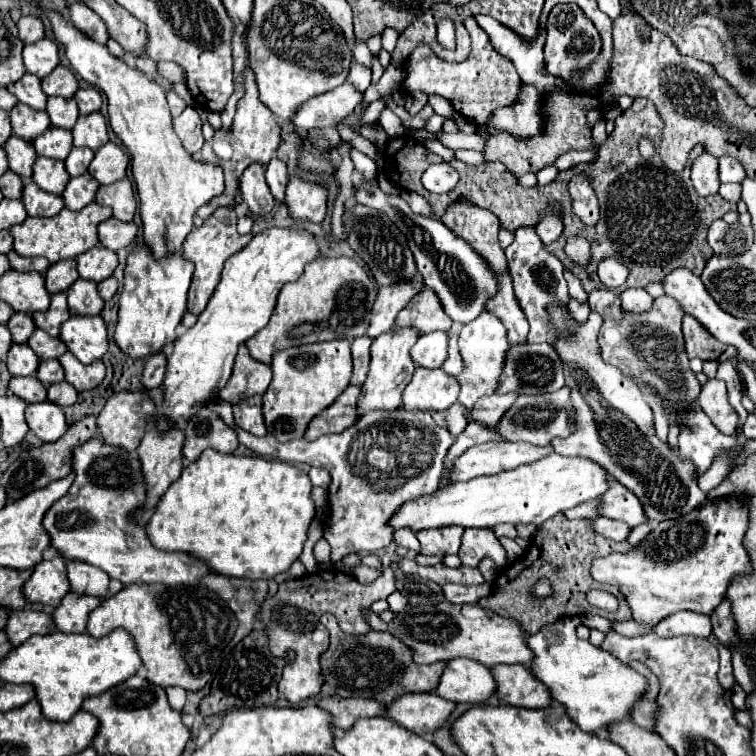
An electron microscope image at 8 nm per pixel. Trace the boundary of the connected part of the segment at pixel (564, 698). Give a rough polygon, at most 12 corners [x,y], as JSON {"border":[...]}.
{"border":[[529,636],[531,670],[583,732],[631,716],[645,676],[579,640]]}

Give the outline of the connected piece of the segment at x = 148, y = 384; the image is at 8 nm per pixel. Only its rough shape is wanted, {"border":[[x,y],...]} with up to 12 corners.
{"border":[[159,352],[147,358],[143,370],[145,388],[163,382],[167,354]]}

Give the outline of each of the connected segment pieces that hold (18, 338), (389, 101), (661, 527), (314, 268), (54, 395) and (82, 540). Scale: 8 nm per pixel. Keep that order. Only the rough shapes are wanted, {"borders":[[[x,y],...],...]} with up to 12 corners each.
{"borders":[[[15,312],[7,328],[13,342],[25,344],[35,330],[29,314]],[[391,95],[382,97],[387,106],[399,116],[402,123],[412,129],[425,127],[434,114],[427,103],[415,116],[397,106]],[[721,498],[591,564],[635,622],[711,614],[749,576],[749,500]],[[317,258],[247,340],[277,350],[353,340],[377,284],[353,258]],[[69,382],[47,388],[47,400],[67,408],[75,404],[77,390]],[[97,434],[73,452],[45,530],[69,560],[123,584],[215,574],[153,548],[135,520],[139,458]]]}

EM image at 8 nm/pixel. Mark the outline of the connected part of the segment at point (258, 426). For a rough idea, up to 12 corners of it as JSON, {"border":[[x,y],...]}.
{"border":[[261,396],[233,404],[235,422],[265,436]]}

